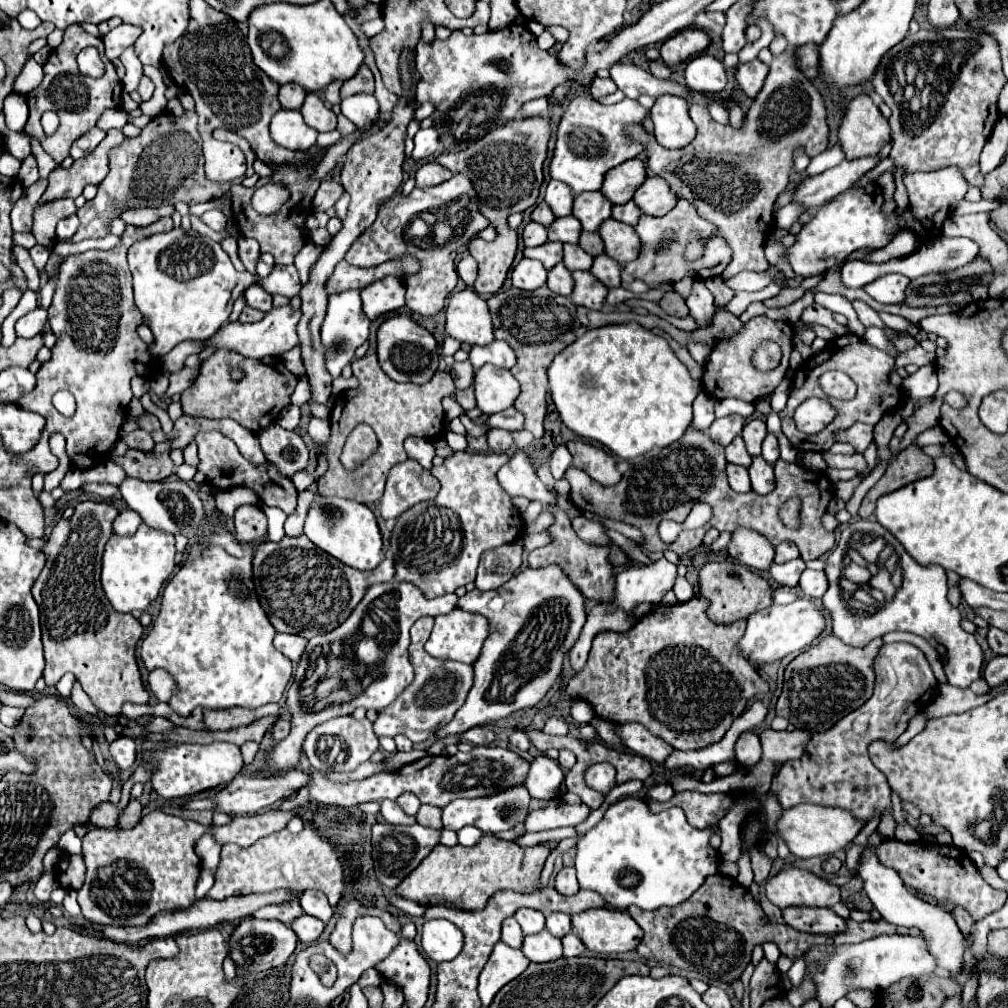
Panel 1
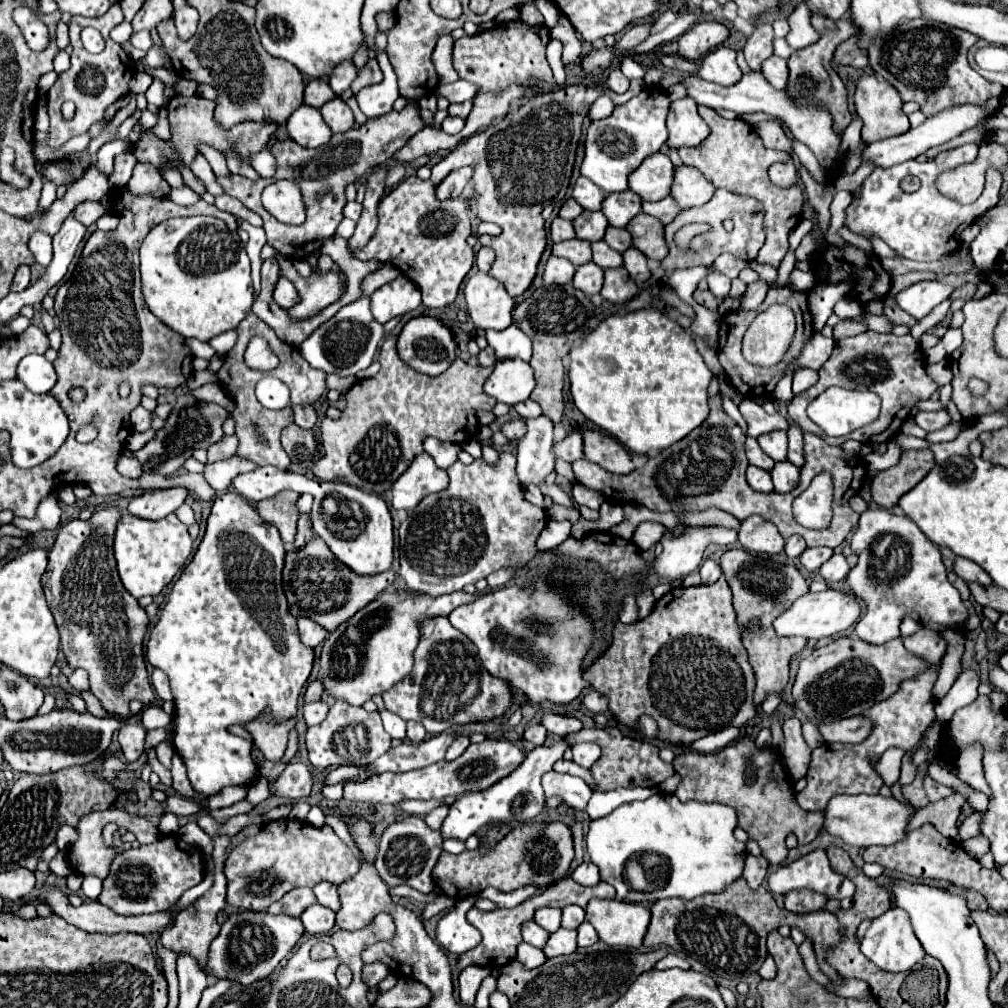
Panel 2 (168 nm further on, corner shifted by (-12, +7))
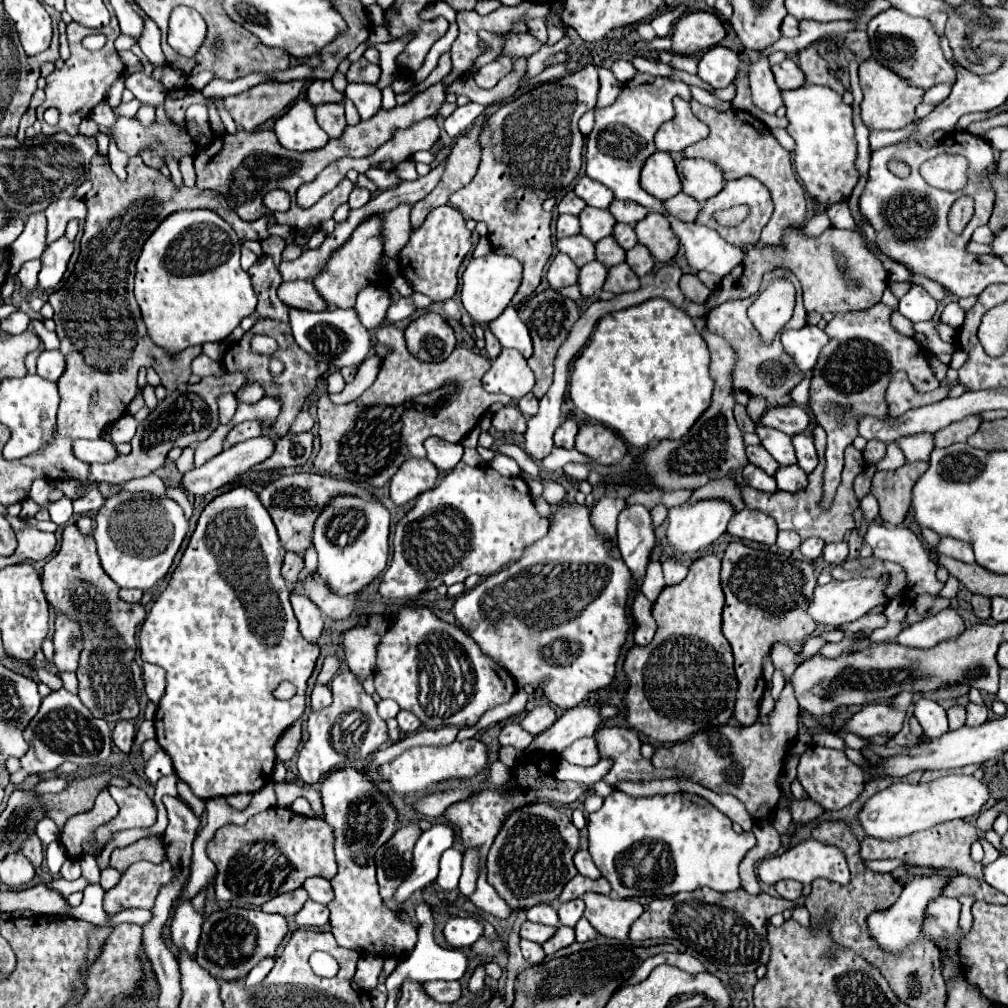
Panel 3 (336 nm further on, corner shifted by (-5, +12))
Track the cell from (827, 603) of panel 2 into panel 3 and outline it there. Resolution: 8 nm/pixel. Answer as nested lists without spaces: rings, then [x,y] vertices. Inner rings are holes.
[[[850,579],[850,581],[830,581],[826,585],[818,585],[814,589],[808,615],[824,629],[856,621],[862,615],[866,615],[870,609],[882,607],[886,603],[884,583],[886,583],[884,579]]]

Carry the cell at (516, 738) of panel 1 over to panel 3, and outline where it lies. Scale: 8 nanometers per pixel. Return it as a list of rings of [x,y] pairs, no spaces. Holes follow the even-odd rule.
[[[508,723],[500,731],[500,745],[512,745],[518,749],[526,749],[534,737],[528,735],[518,723]]]

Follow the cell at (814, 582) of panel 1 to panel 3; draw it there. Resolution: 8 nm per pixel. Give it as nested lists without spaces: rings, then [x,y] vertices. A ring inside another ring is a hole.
[[[844,541],[840,543],[828,543],[824,547],[824,553],[822,553],[822,559],[828,563],[828,565],[840,565],[844,563],[848,557],[848,545]]]

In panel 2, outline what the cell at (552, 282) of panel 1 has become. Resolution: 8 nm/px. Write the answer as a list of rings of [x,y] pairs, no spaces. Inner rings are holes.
[[[587,262],[587,264],[579,266],[577,274],[573,278],[573,284],[587,296],[599,294],[603,288],[603,268],[599,268],[595,262]]]

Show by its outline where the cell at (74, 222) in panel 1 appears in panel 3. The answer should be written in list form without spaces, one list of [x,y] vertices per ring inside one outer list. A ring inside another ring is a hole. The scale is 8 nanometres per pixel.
[[[58,237],[46,247],[46,253],[40,257],[42,269],[38,273],[38,287],[50,289],[62,279],[72,251],[72,241],[68,241],[66,237]]]

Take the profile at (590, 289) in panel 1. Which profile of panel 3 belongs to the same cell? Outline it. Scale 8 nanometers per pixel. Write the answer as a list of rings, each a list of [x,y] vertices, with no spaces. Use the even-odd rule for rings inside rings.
[[[620,263],[616,267],[608,269],[608,277],[604,281],[604,291],[612,291],[612,293],[628,293],[628,291],[636,291],[640,287],[640,281],[636,277],[636,273],[626,265]]]

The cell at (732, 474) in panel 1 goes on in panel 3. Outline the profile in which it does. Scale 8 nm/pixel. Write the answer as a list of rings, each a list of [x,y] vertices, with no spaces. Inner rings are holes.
[[[748,463],[748,465],[744,467],[742,475],[744,475],[746,483],[748,483],[750,487],[758,489],[758,491],[768,491],[768,493],[774,493],[774,491],[778,489],[778,487],[776,487],[774,477],[770,477],[768,473],[764,473],[760,467],[756,467],[756,465],[752,465],[752,463]]]

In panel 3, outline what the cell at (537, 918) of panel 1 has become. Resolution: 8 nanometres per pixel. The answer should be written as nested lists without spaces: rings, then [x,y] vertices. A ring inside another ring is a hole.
[[[536,905],[532,909],[526,909],[526,917],[532,923],[542,923],[542,925],[552,925],[552,927],[560,923],[558,913],[552,905]]]

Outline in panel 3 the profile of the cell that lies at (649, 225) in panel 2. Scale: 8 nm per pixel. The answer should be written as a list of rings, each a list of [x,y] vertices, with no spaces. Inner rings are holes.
[[[648,213],[642,221],[636,223],[638,243],[648,247],[652,257],[660,263],[668,263],[678,251],[678,239],[668,225],[668,219],[662,213]]]

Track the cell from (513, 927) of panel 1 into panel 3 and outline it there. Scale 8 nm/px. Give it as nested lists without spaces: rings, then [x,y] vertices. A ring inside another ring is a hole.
[[[526,921],[526,923],[522,925],[522,929],[520,929],[520,937],[542,945],[544,941],[548,941],[548,939],[554,935],[554,931],[556,931],[556,927],[546,927],[546,925],[538,925],[538,923]]]

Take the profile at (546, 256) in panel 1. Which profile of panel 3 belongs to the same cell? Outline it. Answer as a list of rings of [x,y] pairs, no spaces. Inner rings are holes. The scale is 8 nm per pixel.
[[[572,235],[566,239],[558,239],[556,245],[558,245],[558,251],[566,253],[578,267],[596,259],[594,243],[590,239],[586,239],[584,235]]]

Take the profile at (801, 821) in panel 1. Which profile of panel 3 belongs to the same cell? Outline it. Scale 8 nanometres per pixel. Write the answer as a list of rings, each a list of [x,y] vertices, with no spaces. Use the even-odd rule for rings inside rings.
[[[948,775],[938,777],[932,783],[918,783],[918,785],[894,783],[872,795],[860,807],[856,819],[860,821],[868,837],[894,841],[950,819],[966,819],[978,815],[982,805],[988,801],[988,795],[990,795],[988,785],[972,775]]]

